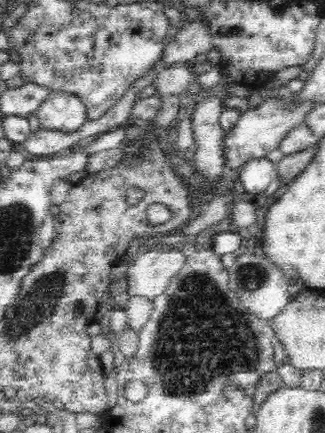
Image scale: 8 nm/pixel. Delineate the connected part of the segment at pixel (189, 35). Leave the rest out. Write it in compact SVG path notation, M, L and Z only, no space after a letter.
M183 21L172 41L165 46L161 62L164 67L188 62L194 60L196 55L209 52L213 47L210 26L206 21Z

